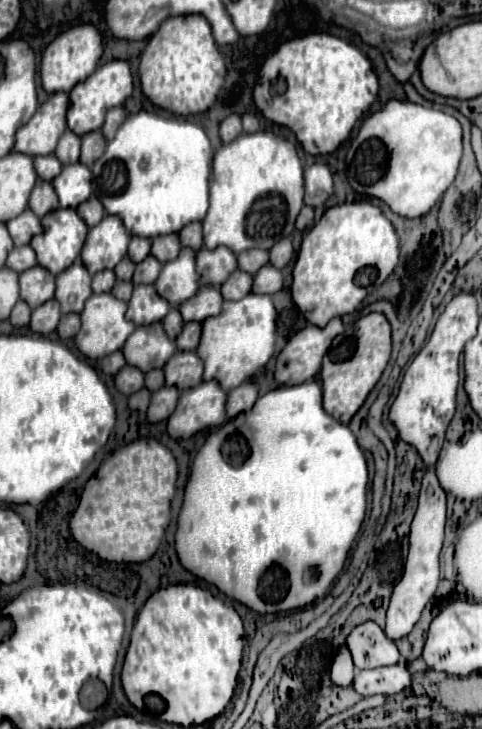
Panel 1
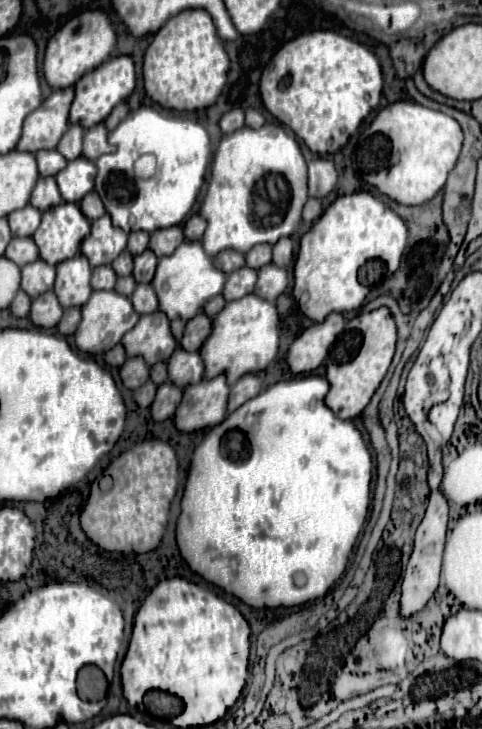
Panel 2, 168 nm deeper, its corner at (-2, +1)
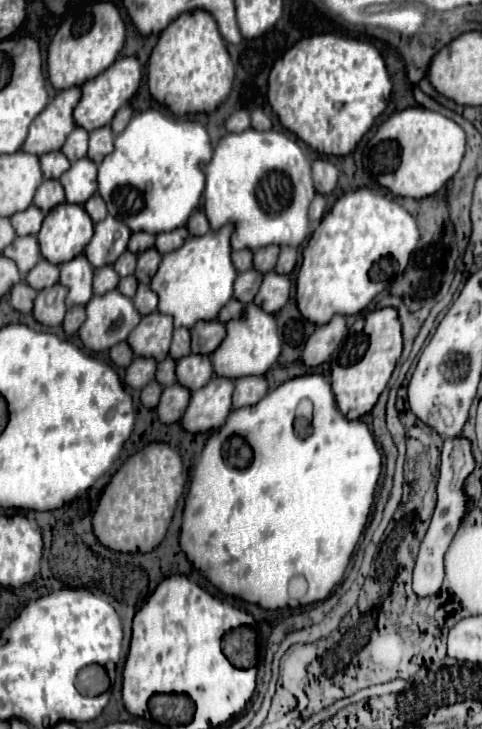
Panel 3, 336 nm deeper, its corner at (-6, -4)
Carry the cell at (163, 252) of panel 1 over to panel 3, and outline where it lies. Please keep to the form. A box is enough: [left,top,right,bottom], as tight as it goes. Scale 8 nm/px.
[154,227,188,253]

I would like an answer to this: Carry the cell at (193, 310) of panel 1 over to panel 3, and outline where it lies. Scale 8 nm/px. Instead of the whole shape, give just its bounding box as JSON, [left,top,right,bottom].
[218,299,244,323]

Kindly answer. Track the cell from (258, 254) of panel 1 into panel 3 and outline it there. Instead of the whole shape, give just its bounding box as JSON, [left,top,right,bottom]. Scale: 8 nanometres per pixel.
[254,245,280,273]

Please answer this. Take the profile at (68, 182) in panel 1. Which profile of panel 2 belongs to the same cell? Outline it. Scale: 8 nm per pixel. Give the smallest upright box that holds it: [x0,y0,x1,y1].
[56,156,96,204]

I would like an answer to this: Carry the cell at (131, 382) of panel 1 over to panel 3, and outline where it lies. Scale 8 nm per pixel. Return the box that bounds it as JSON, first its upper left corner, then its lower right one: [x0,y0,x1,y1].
[126,357,156,389]

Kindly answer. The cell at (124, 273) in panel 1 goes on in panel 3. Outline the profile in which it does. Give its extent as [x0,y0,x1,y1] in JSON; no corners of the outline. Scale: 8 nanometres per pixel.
[114,251,136,277]

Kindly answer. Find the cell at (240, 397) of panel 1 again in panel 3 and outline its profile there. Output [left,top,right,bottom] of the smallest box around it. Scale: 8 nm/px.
[232,375,268,407]

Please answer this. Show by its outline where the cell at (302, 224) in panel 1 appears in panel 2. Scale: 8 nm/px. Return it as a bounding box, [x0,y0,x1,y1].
[304,198,322,222]

